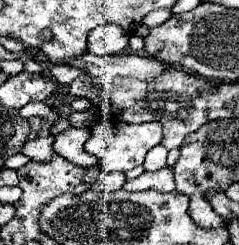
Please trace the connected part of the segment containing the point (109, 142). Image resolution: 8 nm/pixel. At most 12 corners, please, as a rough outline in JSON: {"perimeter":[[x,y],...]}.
{"perimeter":[[104,121],[86,151],[100,169],[124,173],[142,165],[162,141],[158,121]]}

